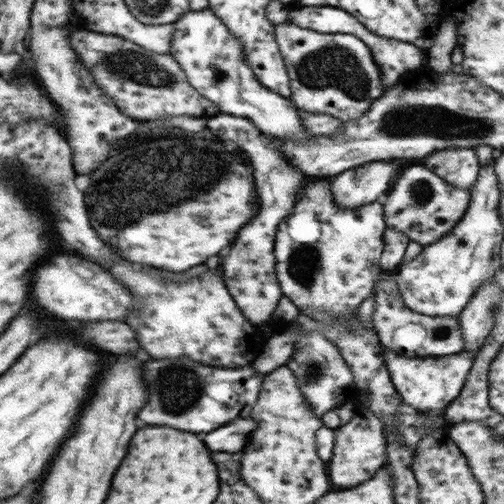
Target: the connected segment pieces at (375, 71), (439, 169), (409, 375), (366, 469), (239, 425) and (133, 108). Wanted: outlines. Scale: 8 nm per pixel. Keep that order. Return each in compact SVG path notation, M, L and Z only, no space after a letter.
M286 21L275 26L276 43L290 79L291 96L297 108L326 113L342 123L358 120L384 92L380 68L370 49L352 34L322 34Z
M449 148L432 153L423 164L448 185L474 188L481 167L473 148Z
M380 343L382 348L382 354L384 354L384 360L386 360L386 367L390 372L390 378L392 378L392 384L401 396L401 400L420 410L430 411L432 413L442 414L444 408L450 405L450 402L454 401L460 394L464 383L468 379L468 374L474 366L474 360L476 360L477 352L480 352L481 348L475 350L475 352L462 351L458 354L444 355L444 356L424 356L424 357L405 357L398 353L384 347Z
M359 409L348 424L335 429L335 448L330 460L328 475L330 482L342 490L352 488L372 478L372 475L386 462L386 437L384 433L370 434L370 430L364 432L367 422L363 423L363 418L366 416L370 418L370 414Z
M250 418L236 420L228 426L222 426L220 430L214 430L206 436L206 446L216 452L240 452L250 442L250 432L256 430L256 422Z
M88 28L73 31L68 41L78 59L94 75L100 89L112 98L122 113L132 119L140 122L176 115L213 117L221 113L218 105L204 98L190 85L184 69L171 54L156 54L125 38L98 34Z

